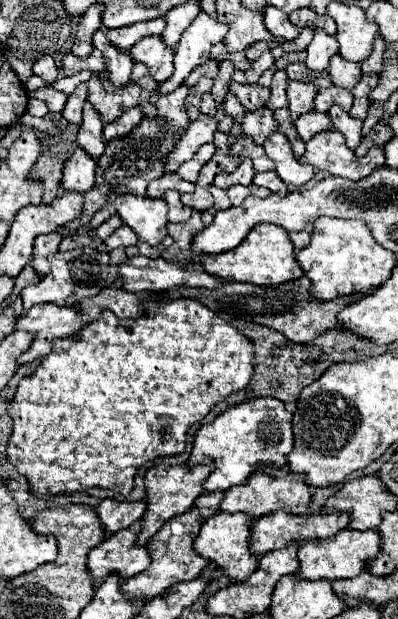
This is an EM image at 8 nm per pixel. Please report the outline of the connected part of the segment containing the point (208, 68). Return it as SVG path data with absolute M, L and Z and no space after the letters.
M206 60L204 64L200 64L200 66L196 66L192 72L190 72L190 76L184 80L184 84L186 86L194 86L202 76L208 76L208 78L214 78L218 74L218 62L216 60Z

